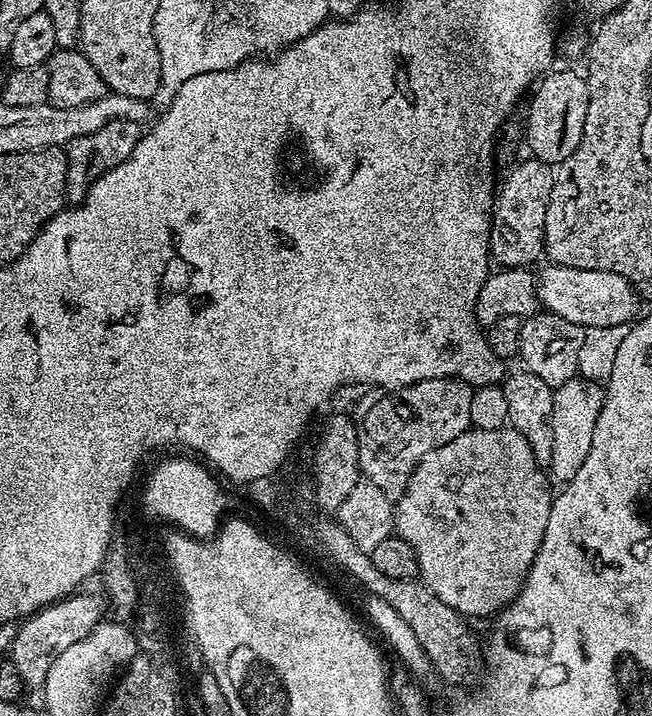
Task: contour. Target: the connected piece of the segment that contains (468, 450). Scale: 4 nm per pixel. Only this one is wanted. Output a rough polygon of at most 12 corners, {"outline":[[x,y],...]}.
{"outline":[[526,438],[430,450],[392,513],[424,587],[510,604],[554,495]]}

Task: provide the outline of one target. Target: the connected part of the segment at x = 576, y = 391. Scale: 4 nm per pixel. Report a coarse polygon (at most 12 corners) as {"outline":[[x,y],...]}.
{"outline":[[604,388],[553,389],[551,477],[567,484],[590,452]]}

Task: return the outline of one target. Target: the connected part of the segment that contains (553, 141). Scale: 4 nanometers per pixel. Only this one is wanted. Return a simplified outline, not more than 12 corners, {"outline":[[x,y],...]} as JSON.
{"outline":[[547,73],[528,104],[524,140],[543,164],[582,142],[588,81]]}

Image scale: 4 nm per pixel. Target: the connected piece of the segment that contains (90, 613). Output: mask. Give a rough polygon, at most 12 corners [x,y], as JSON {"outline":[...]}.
{"outline":[[81,591],[23,621],[10,663],[29,689],[105,619]]}

